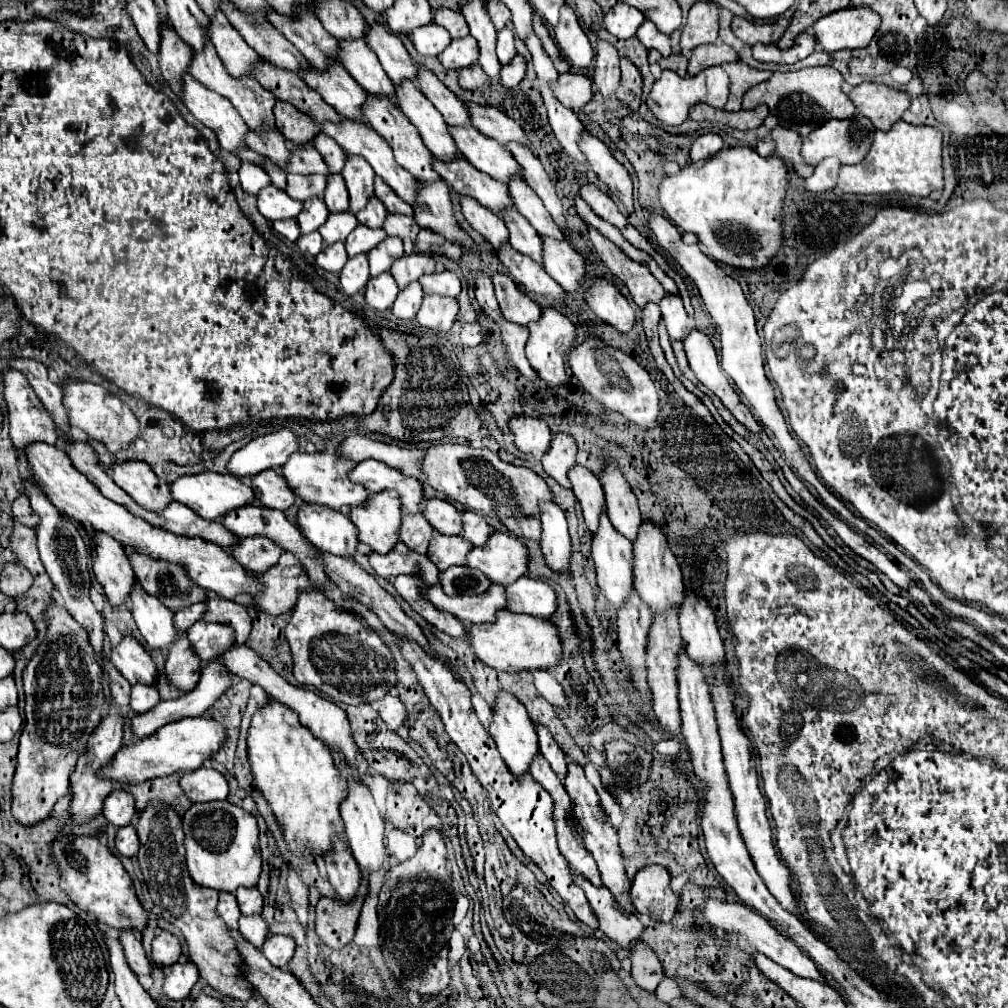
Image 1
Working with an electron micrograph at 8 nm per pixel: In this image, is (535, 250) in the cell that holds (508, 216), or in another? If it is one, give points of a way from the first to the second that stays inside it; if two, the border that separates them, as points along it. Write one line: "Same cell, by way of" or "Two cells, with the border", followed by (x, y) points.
Same cell, by way of (520, 221)

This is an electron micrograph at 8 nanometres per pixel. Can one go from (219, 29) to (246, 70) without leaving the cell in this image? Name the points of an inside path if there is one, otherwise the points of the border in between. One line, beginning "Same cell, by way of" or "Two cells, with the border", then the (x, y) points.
Same cell, by way of (231, 49)

